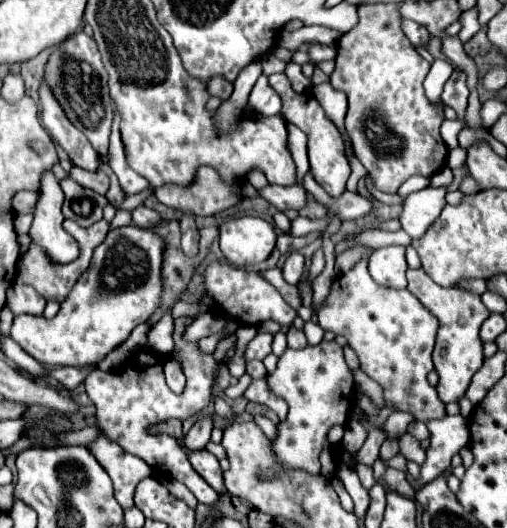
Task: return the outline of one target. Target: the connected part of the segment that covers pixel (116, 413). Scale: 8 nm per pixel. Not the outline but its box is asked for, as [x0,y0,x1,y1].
[85,317,219,505]

